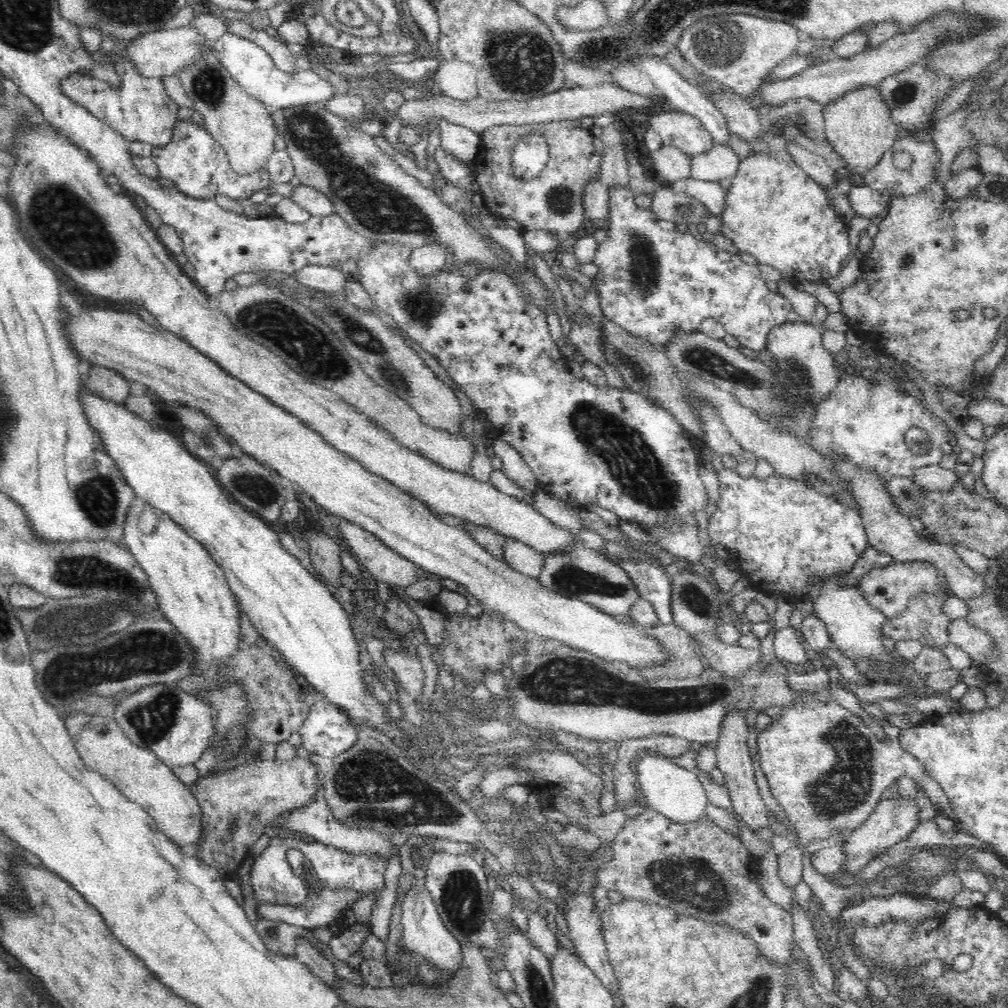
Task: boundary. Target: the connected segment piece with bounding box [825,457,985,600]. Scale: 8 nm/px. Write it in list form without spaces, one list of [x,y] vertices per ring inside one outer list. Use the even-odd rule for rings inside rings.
[[[842,457],[825,458],[831,460],[831,464],[833,464],[833,468],[839,474],[841,480],[851,482],[852,497],[860,505],[858,512],[864,521],[868,543],[870,543],[872,549],[892,557],[895,561],[917,560],[932,563],[932,565],[938,567],[938,570],[946,573],[950,591],[958,598],[966,600],[979,597],[984,592],[985,582],[983,575],[963,563],[953,546],[930,542],[914,531],[909,519],[898,510],[897,504],[893,503],[886,488],[886,483],[884,483],[884,480],[886,480],[884,475],[868,473],[864,469],[852,467],[852,463],[848,459],[842,459]]]

